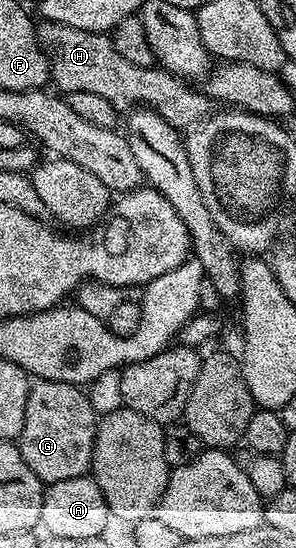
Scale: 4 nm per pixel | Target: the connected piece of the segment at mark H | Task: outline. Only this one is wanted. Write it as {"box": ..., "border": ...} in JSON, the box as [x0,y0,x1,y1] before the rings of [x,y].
{"box":[35,22,213,129],"border":[[[40,22],[35,28],[35,35],[39,39],[39,48],[45,53],[45,57],[51,62],[50,82],[60,87],[58,90],[63,93],[97,93],[105,97],[110,103],[120,109],[134,109],[140,107],[151,107],[169,125],[180,129],[190,129],[197,123],[202,123],[208,115],[212,114],[213,103],[208,99],[202,90],[194,91],[194,86],[180,79],[172,71],[164,71],[162,67],[142,67],[132,65],[125,61],[121,53],[111,44],[106,34],[98,31],[86,31],[85,29],[69,29],[69,25],[57,25],[56,23]]]}

